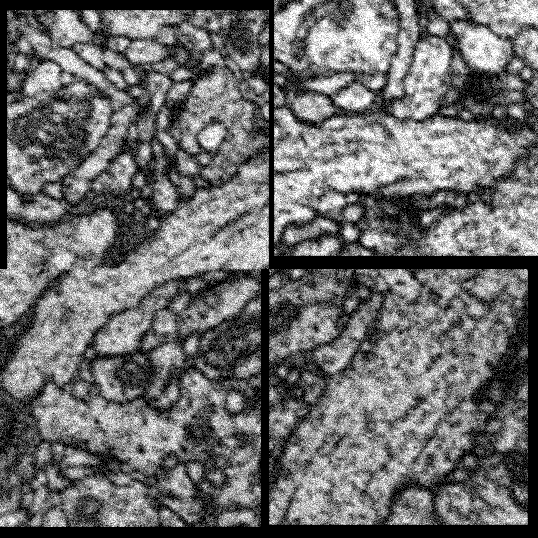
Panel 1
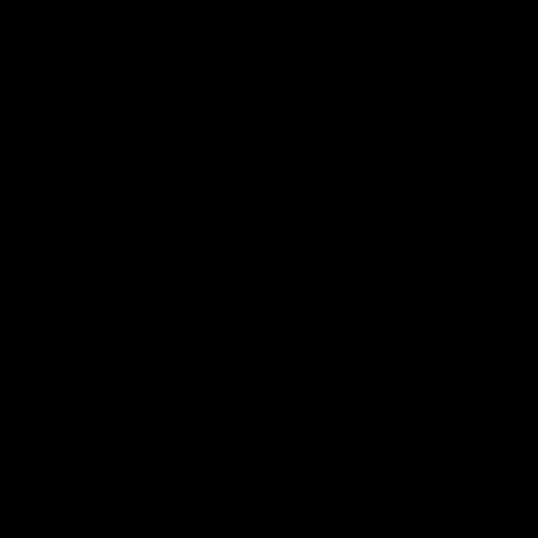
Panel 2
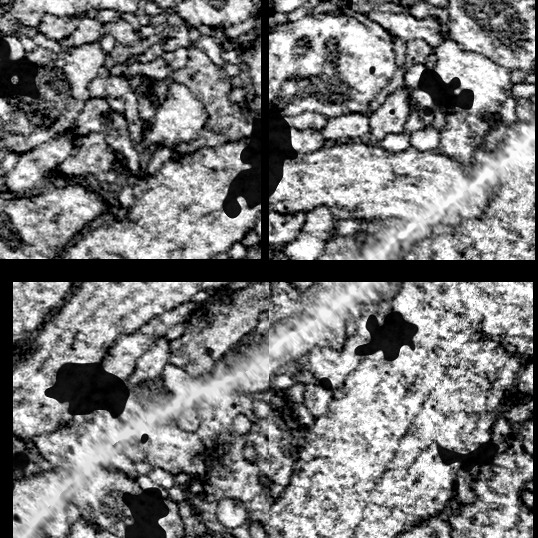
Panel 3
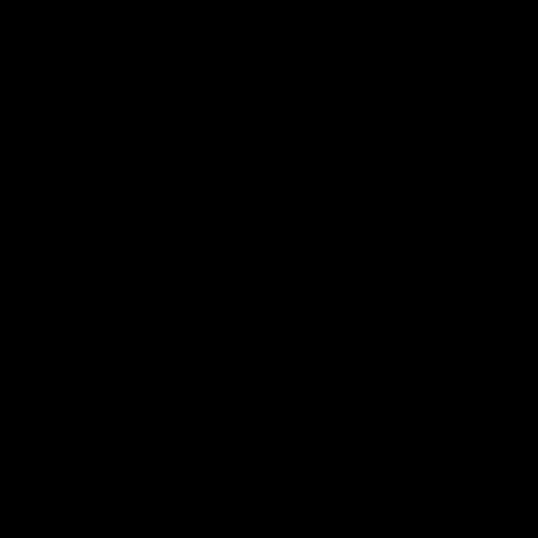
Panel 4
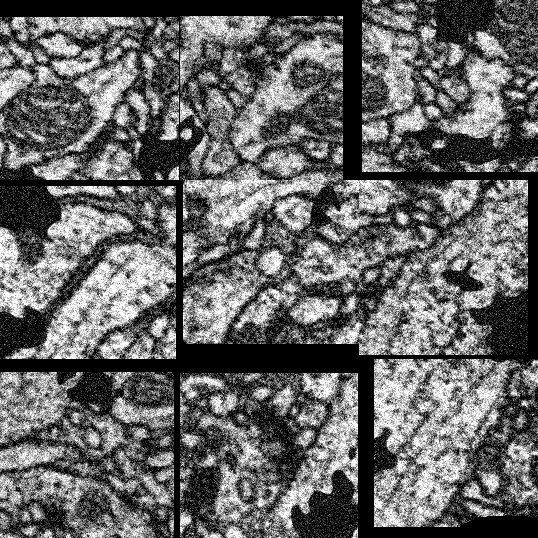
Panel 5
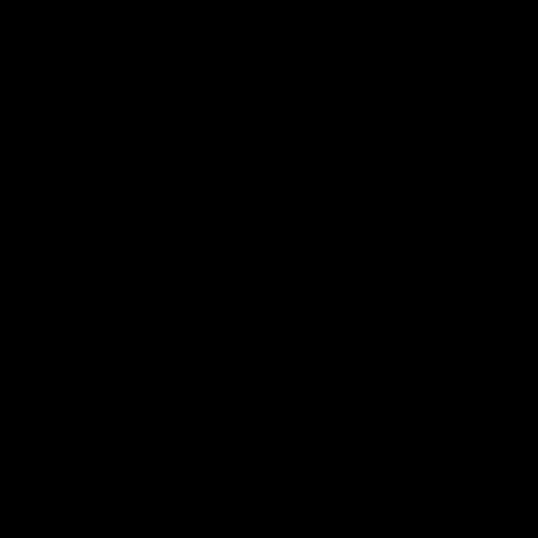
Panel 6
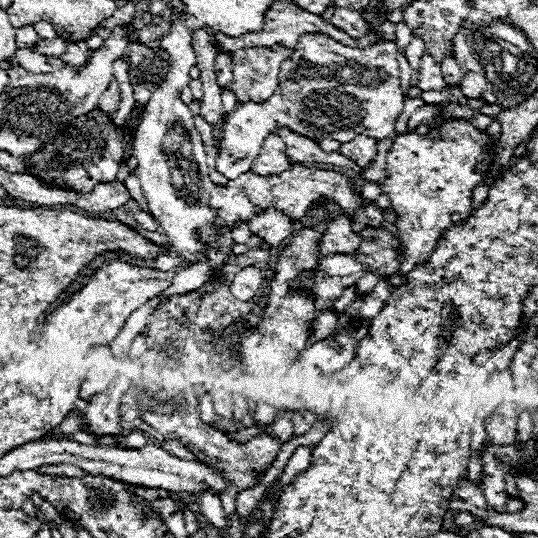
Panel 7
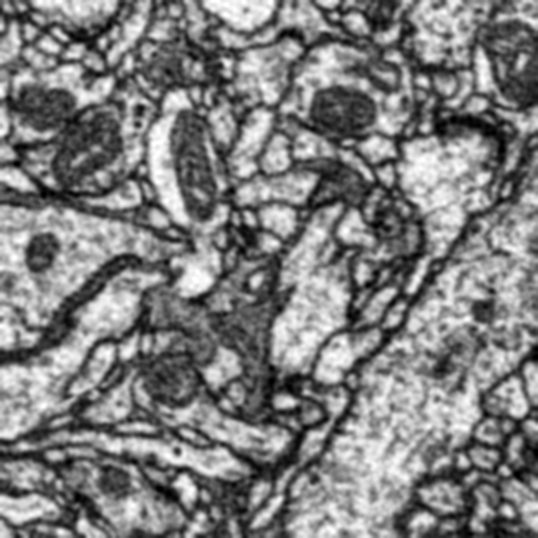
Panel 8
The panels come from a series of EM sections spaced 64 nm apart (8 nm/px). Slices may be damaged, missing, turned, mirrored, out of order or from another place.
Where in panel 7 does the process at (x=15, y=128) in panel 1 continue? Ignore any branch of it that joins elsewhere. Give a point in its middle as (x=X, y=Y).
(x=36, y=108)

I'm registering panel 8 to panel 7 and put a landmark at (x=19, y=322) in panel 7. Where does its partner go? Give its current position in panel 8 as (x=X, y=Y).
(x=29, y=316)

